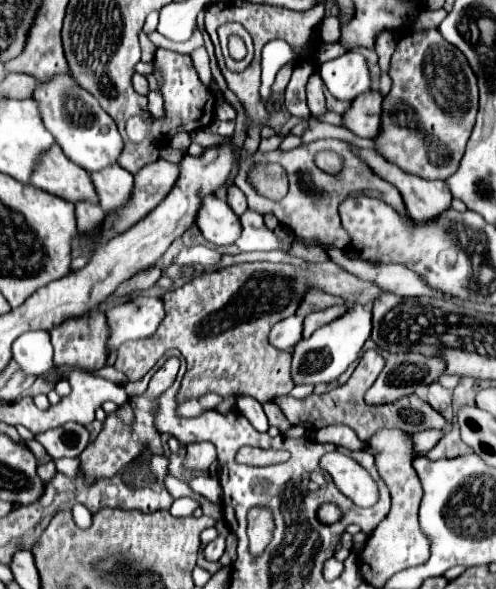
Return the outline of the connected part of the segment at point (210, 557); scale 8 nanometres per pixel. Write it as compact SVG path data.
M219 535L215 541L211 541L211 543L205 545L203 555L205 555L207 561L219 561L219 557L223 555L223 551L225 551L225 537Z

